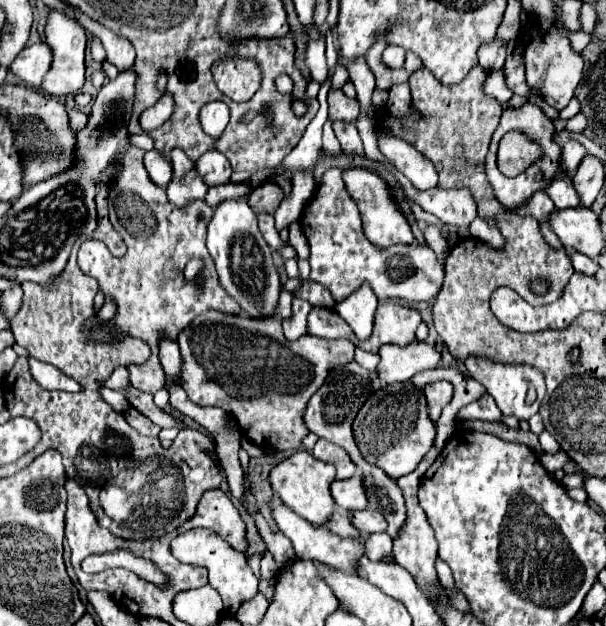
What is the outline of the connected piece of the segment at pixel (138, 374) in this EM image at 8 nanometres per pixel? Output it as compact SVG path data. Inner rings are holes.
M137 146L127 150L123 158L123 172L119 172L119 180L115 180L109 194L109 200L113 202L111 218L115 230L127 244L127 254L123 258L115 258L101 244L81 244L77 262L81 272L95 278L103 294L117 306L115 316L91 332L91 340L111 342L123 336L131 336L149 344L151 356L143 364L129 364L127 370L131 386L139 388L141 392L155 394L165 384L165 374L159 364L159 334L177 340L179 330L183 330L201 312L241 312L241 308L227 292L223 292L215 262L211 260L211 254L205 246L207 224L211 220L213 208L203 200L193 200L183 208L173 206L167 200L165 188L151 182L143 166L143 154L145 152ZM191 258L201 258L207 268L205 276L199 276L193 282L185 282L183 268Z

